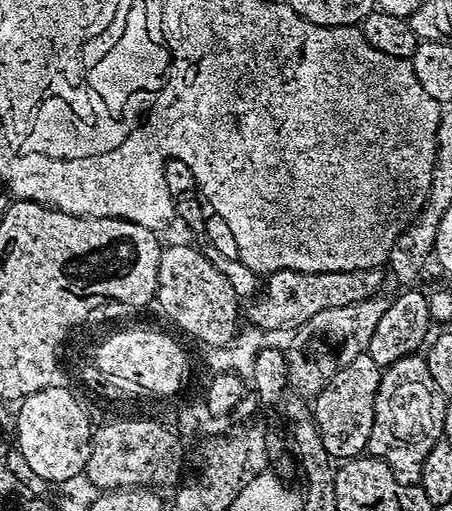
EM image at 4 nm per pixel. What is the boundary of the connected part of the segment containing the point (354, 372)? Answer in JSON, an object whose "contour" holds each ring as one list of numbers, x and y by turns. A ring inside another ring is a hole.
{"contour":[[366,353,357,356,357,359,359,362,353,360,355,366,349,364,351,370,343,367,332,376,335,386,331,386,331,390,325,387,313,399,315,424,321,442,335,460,360,457,367,449,369,432,373,432,373,408,377,400,381,367]]}

